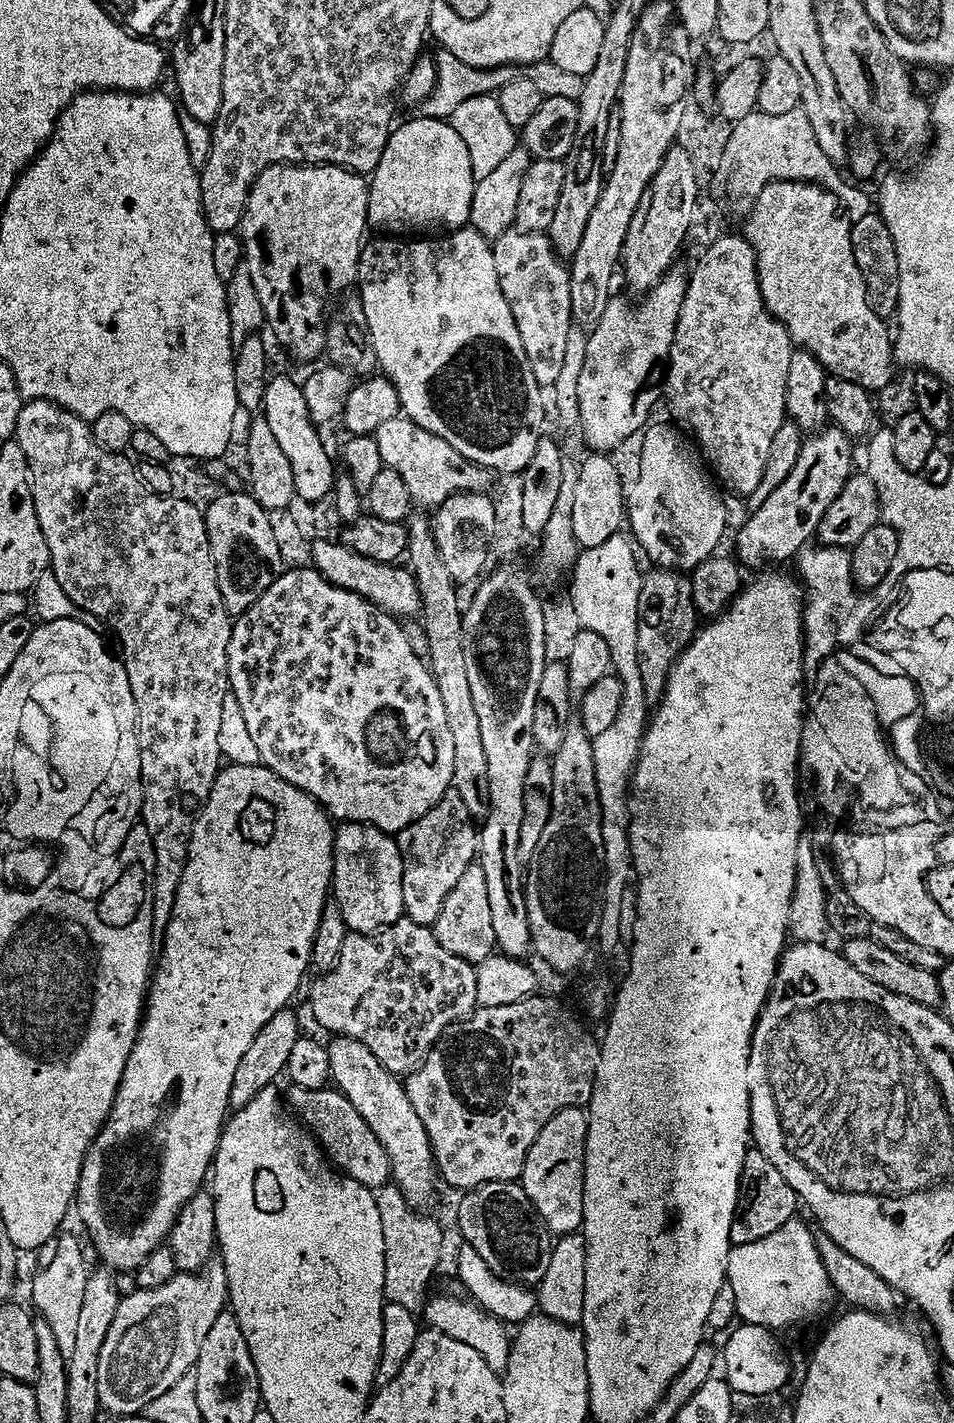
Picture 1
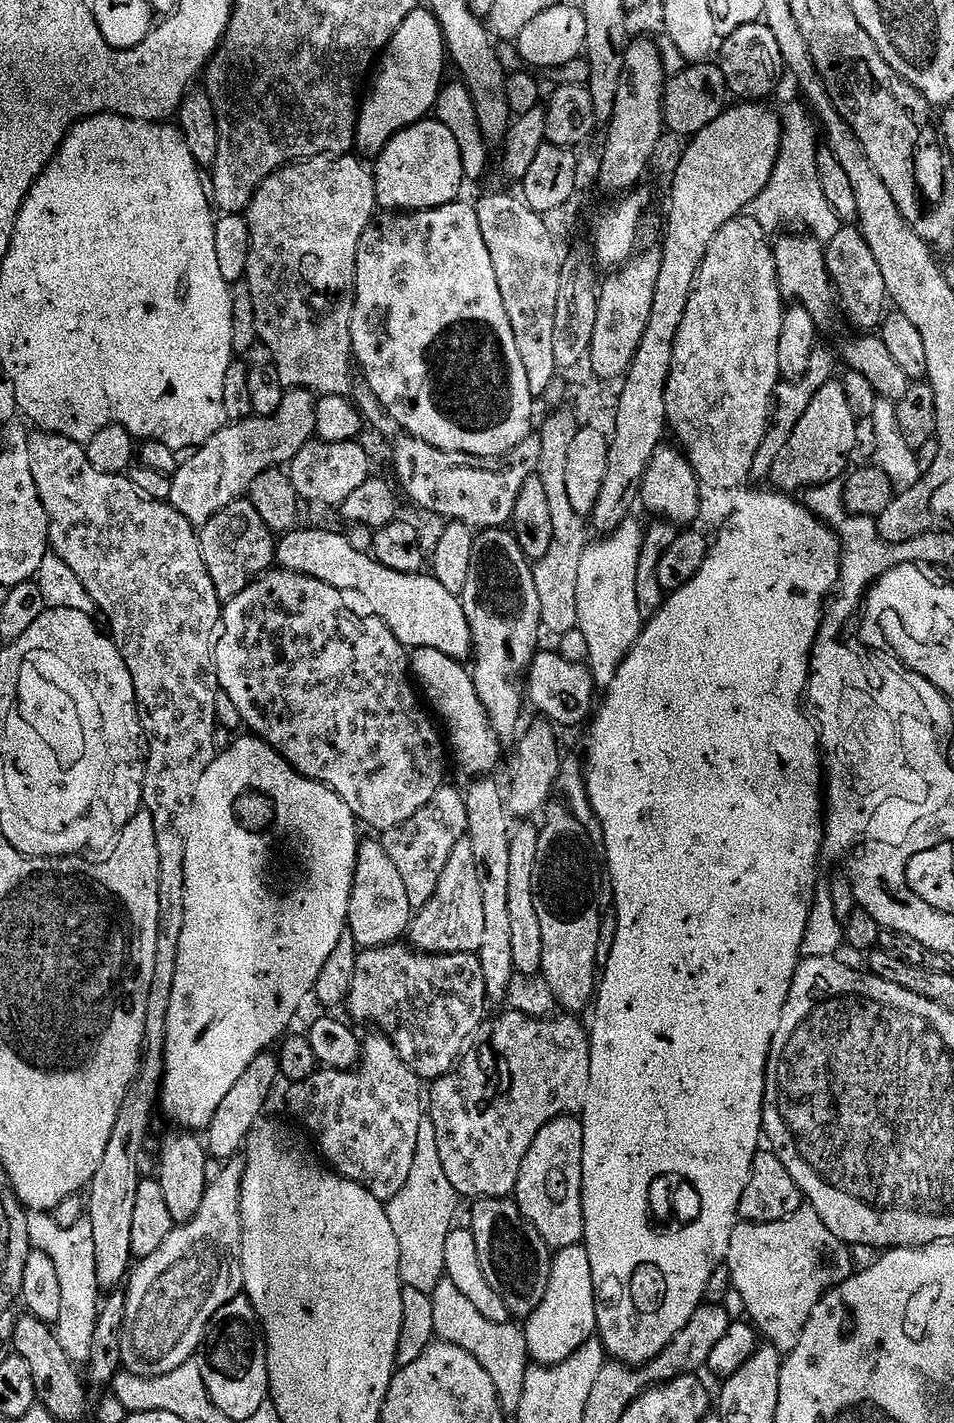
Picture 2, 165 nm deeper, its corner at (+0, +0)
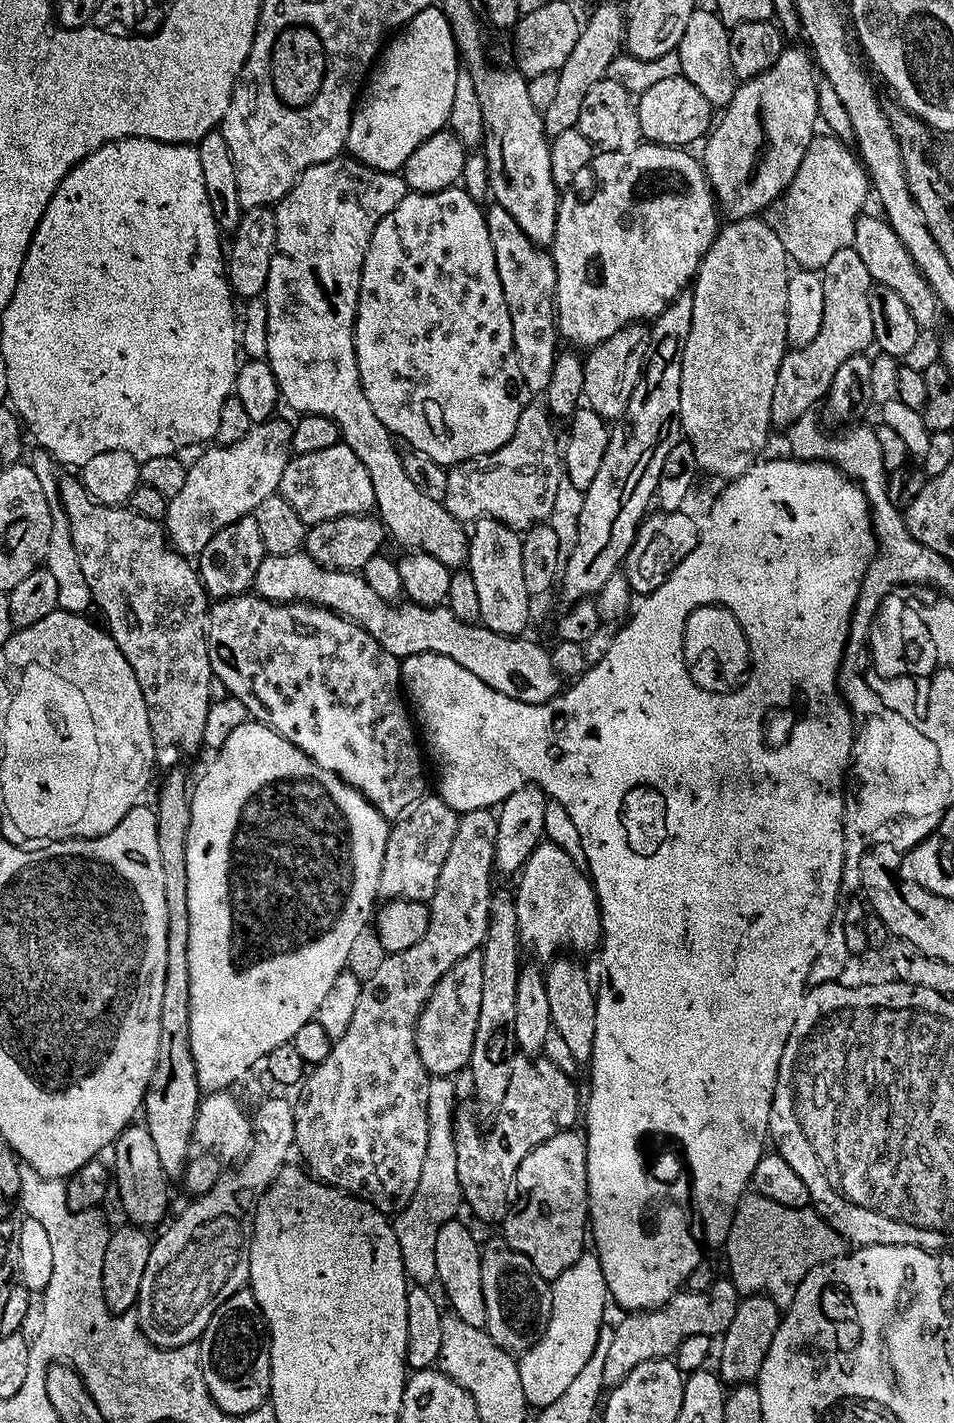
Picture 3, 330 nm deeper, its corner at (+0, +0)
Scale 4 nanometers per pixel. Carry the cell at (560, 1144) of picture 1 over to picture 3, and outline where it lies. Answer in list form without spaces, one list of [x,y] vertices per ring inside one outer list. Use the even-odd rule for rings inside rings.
[[[576,1130],[560,1132],[524,1159],[516,1171],[514,1188],[518,1195],[502,1221],[504,1243],[532,1263],[541,1281],[556,1281],[586,1252],[588,1146],[585,1137],[578,1133]]]

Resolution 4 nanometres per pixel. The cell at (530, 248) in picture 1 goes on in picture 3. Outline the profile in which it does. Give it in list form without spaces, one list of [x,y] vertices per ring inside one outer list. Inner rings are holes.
[[[498,206],[489,207],[486,212],[490,238],[494,246],[494,258],[498,266],[498,278],[506,298],[508,313],[512,319],[514,334],[514,356],[520,359],[518,376],[524,379],[529,393],[547,392],[552,381],[558,349],[556,327],[556,264],[547,251],[541,250],[526,238],[526,234]]]

